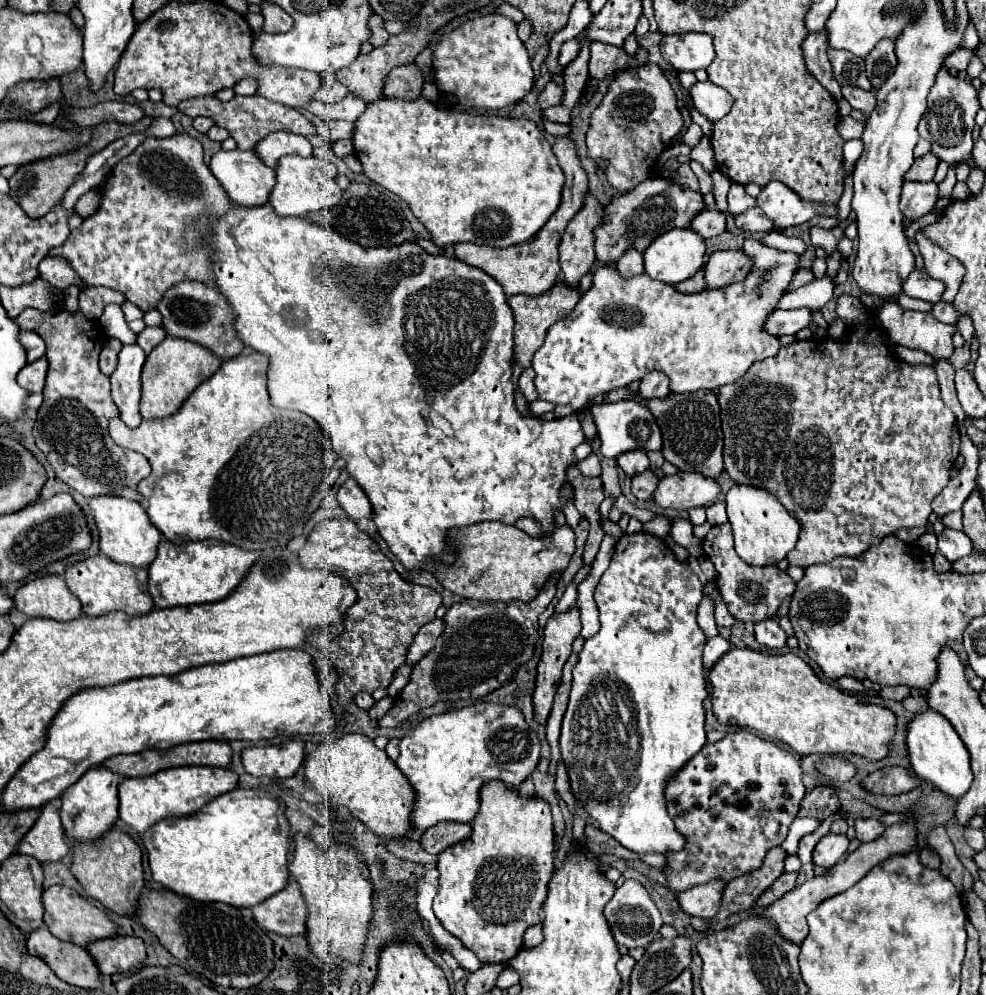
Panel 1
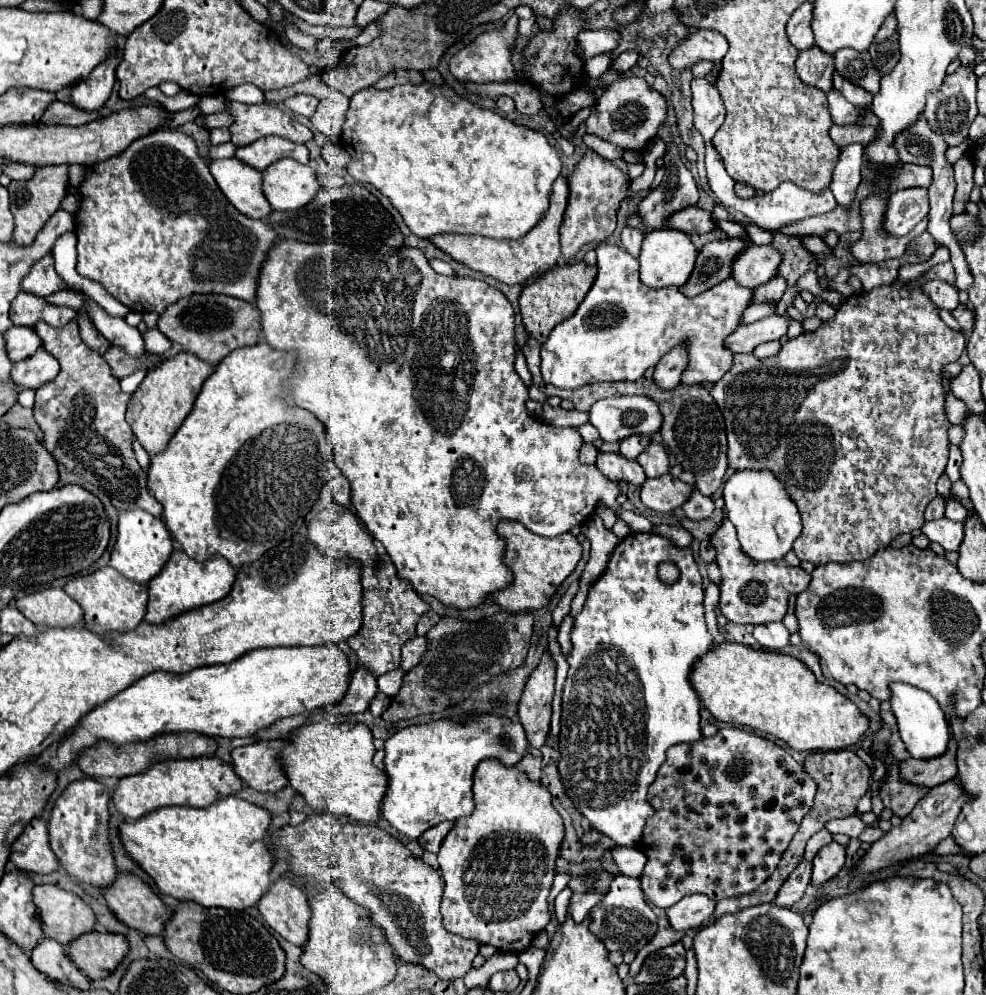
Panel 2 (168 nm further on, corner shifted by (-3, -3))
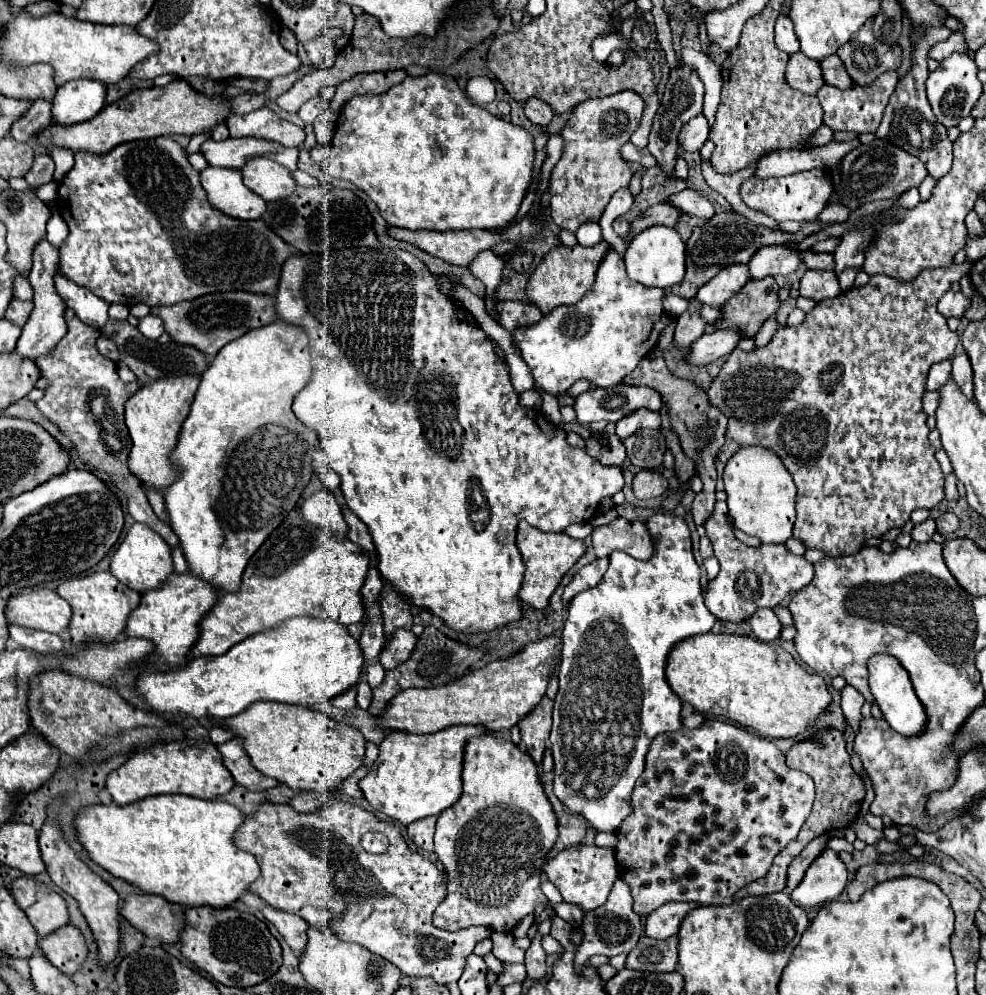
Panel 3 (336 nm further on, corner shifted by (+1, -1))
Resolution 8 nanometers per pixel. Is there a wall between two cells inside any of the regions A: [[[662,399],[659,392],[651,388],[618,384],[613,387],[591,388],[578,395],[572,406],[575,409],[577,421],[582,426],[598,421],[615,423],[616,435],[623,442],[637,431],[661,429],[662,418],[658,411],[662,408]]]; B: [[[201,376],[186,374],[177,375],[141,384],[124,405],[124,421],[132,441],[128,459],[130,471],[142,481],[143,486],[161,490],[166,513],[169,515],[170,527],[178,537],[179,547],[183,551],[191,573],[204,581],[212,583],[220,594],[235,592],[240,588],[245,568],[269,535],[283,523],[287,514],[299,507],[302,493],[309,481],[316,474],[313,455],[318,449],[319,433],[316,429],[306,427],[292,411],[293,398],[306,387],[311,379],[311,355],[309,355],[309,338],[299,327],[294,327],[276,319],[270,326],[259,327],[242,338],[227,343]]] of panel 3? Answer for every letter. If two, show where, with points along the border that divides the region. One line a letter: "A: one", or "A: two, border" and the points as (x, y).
A: two, border (657, 412), (648, 409), (637, 409), (615, 423)
B: two, border (200, 376), (192, 403), (169, 454), (175, 478), (162, 491)

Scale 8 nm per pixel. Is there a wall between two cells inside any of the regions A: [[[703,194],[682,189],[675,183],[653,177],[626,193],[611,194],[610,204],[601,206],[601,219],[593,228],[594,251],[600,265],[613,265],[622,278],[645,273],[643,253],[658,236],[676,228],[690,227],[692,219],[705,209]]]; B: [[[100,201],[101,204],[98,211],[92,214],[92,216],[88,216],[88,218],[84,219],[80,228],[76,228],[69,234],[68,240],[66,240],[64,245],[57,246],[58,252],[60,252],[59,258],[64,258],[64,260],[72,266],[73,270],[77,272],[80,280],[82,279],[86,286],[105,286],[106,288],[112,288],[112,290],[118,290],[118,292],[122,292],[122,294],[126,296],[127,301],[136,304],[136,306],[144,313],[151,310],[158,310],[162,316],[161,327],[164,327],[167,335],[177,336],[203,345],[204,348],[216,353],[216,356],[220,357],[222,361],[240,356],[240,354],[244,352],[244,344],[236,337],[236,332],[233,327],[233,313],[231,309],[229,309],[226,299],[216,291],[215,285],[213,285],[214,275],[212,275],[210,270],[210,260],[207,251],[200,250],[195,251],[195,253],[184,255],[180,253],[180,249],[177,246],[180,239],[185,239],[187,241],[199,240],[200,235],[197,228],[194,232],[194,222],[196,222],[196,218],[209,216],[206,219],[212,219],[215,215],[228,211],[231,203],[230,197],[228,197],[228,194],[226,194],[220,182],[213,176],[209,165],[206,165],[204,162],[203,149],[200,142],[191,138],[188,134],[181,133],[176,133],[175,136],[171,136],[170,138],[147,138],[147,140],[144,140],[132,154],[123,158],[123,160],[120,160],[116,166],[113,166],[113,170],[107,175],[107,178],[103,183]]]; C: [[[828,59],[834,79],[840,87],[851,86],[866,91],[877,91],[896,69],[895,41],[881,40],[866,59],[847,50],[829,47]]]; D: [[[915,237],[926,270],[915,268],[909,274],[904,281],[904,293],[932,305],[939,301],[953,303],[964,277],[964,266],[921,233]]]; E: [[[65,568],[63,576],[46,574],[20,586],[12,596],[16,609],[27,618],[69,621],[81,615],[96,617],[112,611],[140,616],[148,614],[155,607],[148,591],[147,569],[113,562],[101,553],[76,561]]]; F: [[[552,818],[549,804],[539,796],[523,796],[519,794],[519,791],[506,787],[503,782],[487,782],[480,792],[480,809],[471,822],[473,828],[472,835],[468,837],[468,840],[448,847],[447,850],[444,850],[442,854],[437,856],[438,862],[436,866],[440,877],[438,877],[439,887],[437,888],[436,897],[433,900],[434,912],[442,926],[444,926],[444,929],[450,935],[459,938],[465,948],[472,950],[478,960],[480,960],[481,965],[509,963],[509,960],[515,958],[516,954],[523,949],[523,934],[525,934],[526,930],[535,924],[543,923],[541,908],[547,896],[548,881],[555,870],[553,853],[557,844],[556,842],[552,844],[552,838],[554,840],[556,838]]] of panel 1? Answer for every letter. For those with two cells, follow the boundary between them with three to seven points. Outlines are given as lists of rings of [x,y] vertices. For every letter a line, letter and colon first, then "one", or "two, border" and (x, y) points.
A: two, border (642, 253), (636, 249), (629, 248), (614, 265)
B: two, border (212, 285), (197, 280), (182, 280), (172, 285), (161, 296), (155, 305), (155, 309)
C: two, border (865, 59), (865, 74), (873, 90)
D: two, border (924, 272), (943, 284), (941, 300)
E: two, border (63, 575), (67, 588), (80, 602), (83, 614)
F: one

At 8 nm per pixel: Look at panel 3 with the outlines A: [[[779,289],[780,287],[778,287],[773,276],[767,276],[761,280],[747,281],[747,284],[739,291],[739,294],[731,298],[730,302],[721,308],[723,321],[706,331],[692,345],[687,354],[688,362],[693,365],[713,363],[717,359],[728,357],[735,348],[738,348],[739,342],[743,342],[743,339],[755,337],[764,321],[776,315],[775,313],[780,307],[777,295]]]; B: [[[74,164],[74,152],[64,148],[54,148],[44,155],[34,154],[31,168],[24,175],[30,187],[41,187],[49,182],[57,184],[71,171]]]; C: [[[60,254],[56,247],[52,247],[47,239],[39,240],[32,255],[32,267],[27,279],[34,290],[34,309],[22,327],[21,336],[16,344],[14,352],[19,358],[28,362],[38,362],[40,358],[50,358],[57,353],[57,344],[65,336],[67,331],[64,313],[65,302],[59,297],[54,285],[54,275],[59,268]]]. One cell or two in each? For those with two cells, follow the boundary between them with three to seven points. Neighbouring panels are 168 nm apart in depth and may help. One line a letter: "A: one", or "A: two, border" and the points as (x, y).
A: two, border (712, 328), (737, 328), (746, 337)
B: two, border (49, 153), (54, 166), (54, 180)
C: one

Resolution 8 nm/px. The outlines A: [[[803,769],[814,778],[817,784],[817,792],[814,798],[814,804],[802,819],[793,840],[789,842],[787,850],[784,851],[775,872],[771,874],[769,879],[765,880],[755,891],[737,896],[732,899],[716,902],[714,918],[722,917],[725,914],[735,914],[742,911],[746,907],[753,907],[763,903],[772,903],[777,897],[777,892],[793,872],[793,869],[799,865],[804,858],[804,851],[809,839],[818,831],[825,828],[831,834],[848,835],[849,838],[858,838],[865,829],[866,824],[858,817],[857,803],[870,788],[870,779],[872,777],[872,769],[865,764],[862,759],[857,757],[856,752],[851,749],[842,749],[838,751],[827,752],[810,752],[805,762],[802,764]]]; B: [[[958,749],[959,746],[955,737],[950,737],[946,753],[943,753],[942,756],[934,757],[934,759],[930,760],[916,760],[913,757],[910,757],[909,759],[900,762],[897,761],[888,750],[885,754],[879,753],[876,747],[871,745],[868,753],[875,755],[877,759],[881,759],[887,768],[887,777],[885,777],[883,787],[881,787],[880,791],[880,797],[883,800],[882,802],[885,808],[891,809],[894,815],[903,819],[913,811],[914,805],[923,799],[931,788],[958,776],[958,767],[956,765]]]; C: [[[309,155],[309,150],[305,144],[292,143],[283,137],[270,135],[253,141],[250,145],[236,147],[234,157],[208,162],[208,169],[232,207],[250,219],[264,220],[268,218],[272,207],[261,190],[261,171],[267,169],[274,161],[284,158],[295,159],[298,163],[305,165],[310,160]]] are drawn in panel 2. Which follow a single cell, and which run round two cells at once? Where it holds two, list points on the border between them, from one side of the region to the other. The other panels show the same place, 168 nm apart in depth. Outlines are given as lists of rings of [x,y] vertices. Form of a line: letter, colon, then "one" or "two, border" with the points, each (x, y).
A: two, border (856, 813), (832, 818), (825, 827)
B: two, border (900, 762), (899, 774), (905, 780), (922, 785), (929, 790)
C: two, border (233, 158), (247, 164), (260, 171)

